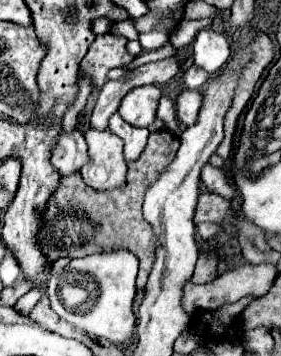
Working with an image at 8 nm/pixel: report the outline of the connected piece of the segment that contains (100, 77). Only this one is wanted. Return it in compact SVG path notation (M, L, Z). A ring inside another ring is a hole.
M115 34L97 36L89 52L81 60L81 72L87 74L93 80L93 84L103 86L107 82L107 72L111 68L127 66L133 60L125 44L127 44L127 38L123 36L115 36Z

